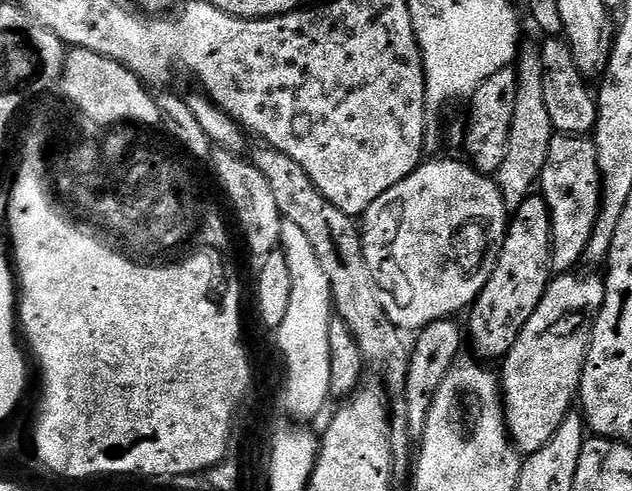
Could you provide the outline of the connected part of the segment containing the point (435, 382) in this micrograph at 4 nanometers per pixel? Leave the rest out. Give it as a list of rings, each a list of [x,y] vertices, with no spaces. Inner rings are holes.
[[[459,320],[435,321],[415,334],[416,345],[414,341],[410,349],[408,378],[402,394],[402,399],[406,403],[408,429],[414,435],[423,434],[424,428],[428,426],[428,412],[432,406],[434,395],[440,390],[442,379],[446,379],[446,375],[452,370],[452,366],[456,364],[461,356],[460,344],[463,341],[465,344],[466,337],[462,332],[461,322],[459,325],[457,321]]]

